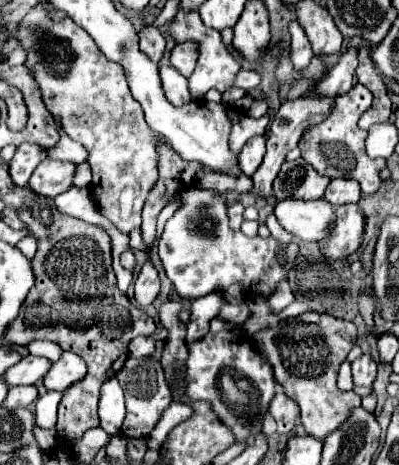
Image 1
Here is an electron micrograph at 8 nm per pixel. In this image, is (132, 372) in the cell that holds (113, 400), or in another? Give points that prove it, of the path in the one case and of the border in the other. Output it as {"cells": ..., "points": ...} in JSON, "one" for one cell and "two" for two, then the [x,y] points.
{"cells":"two","points":[[116,377],[116,380],[120,383],[121,389],[123,390],[124,402],[126,405],[126,415],[120,432]]}

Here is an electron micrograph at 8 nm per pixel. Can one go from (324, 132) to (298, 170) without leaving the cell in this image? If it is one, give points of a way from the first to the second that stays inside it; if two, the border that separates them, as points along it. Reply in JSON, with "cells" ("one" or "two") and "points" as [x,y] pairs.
{"cells":"two","points":[[302,158],[308,161],[309,165],[312,165],[317,173],[326,175],[331,179]]}

